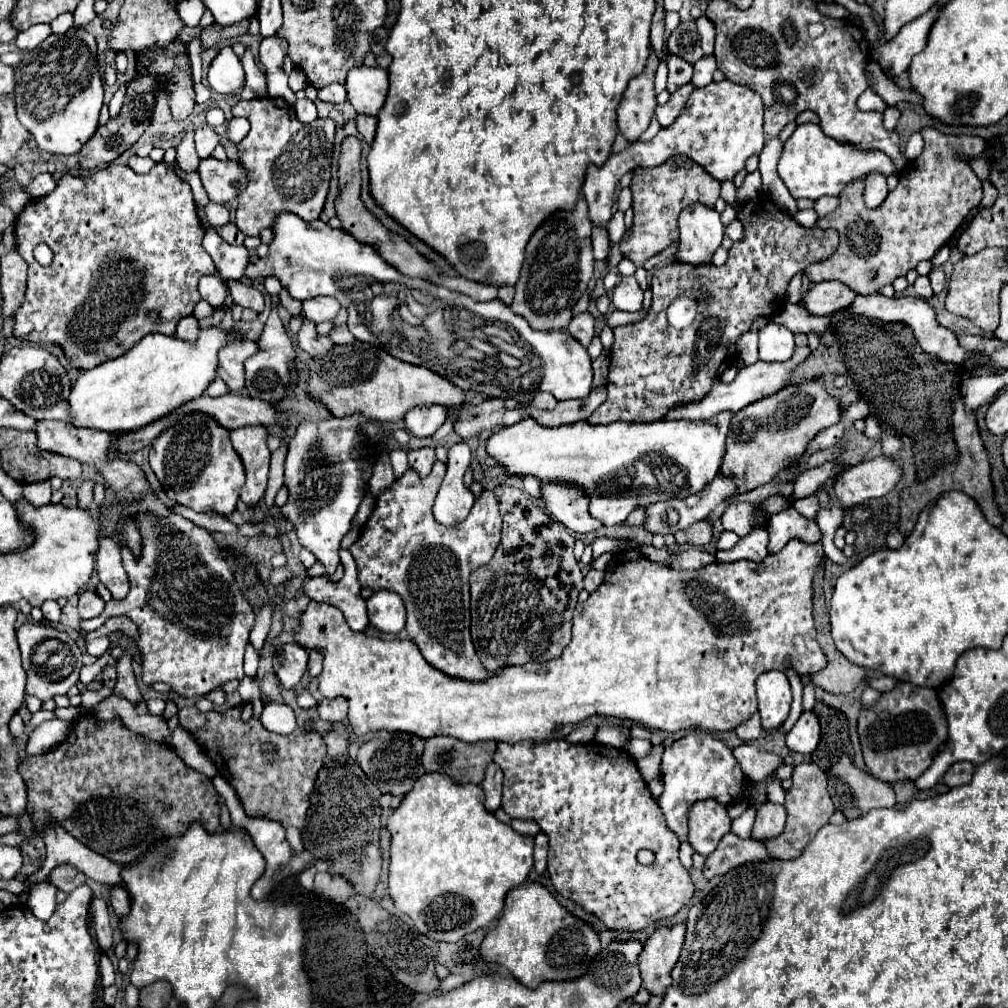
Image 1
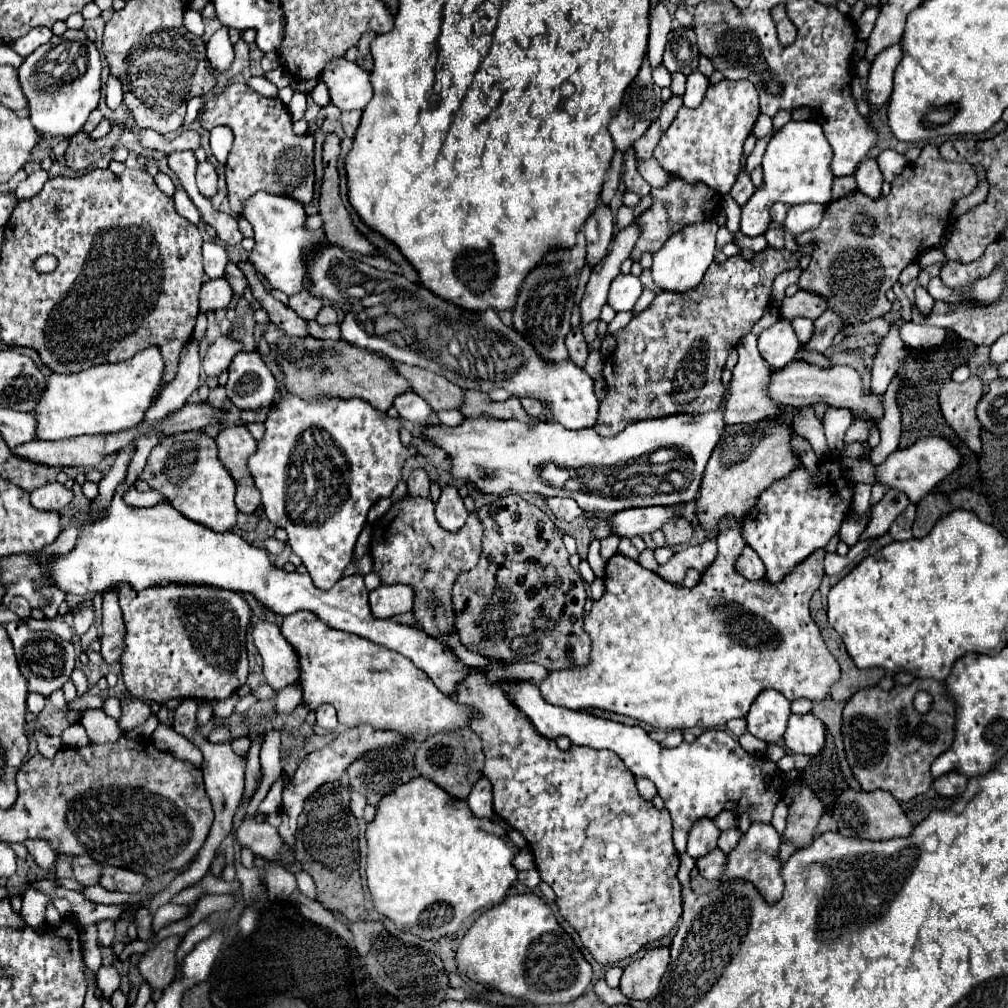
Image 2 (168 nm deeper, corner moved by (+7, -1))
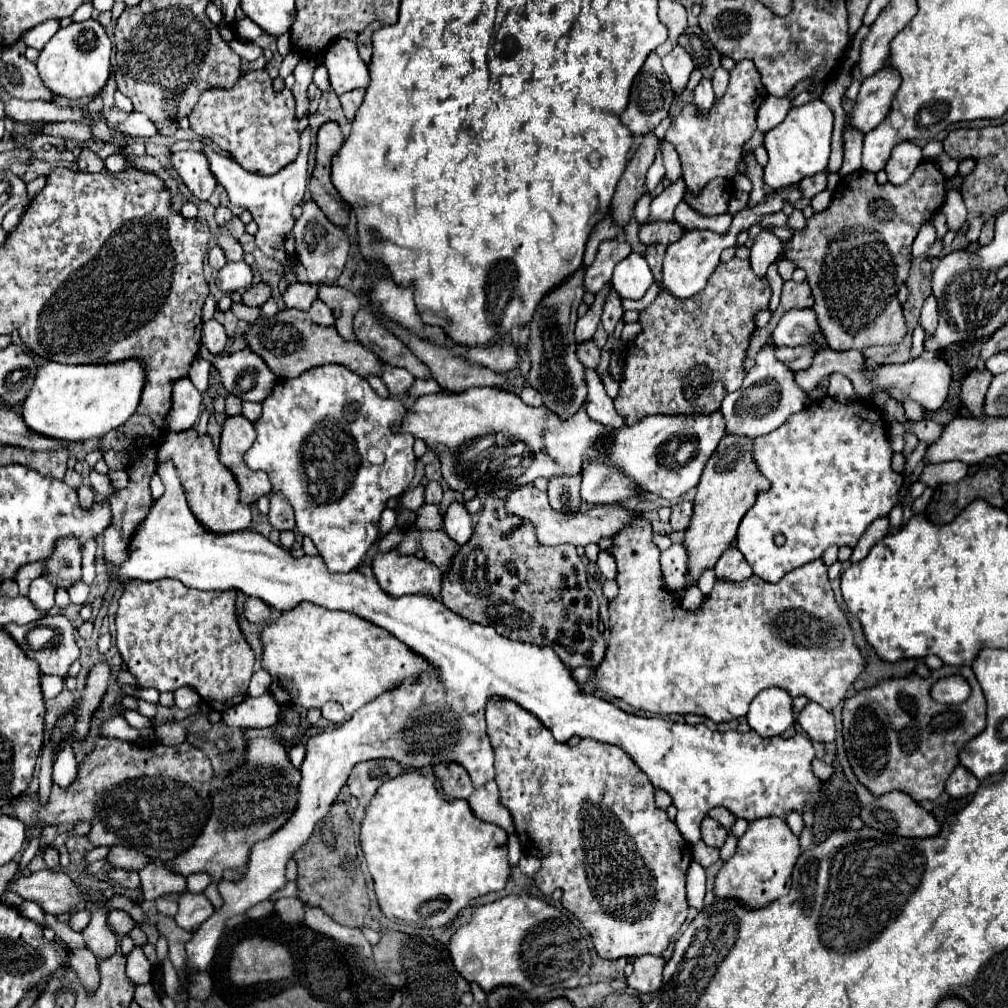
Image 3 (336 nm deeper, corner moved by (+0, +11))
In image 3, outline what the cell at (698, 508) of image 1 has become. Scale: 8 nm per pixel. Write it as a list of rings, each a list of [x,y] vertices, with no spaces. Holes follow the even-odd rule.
[[[533,484],[529,486],[521,486],[517,490],[513,490],[507,498],[505,498],[505,508],[511,514],[517,514],[521,518],[527,518],[533,526],[535,526],[535,534],[539,538],[541,544],[545,546],[559,546],[559,544],[573,544],[573,546],[587,546],[591,542],[599,542],[601,538],[611,538],[613,534],[617,534],[617,530],[621,530],[627,522],[631,522],[633,518],[637,518],[639,514],[629,512],[625,508],[619,506],[599,506],[599,508],[591,508],[583,514],[563,514],[557,512],[549,506],[547,500],[547,492],[537,490]]]

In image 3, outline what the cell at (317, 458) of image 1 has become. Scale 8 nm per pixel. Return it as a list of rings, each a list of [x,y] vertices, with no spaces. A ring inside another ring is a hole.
[[[325,364],[297,378],[277,380],[261,406],[263,412],[253,424],[257,438],[245,454],[245,464],[251,470],[267,472],[273,490],[287,496],[295,510],[297,530],[315,542],[331,572],[355,570],[363,564],[365,552],[379,536],[379,518],[387,500],[407,492],[415,474],[415,438],[411,434],[393,434],[393,424],[399,424],[405,416],[403,402],[397,398],[381,398],[367,380],[349,372],[347,366]],[[369,448],[383,450],[385,464],[369,464]]]

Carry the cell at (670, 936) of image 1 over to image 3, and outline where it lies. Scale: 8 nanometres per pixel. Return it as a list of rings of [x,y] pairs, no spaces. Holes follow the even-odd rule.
[[[641,956],[635,960],[635,970],[627,978],[627,984],[637,992],[657,992],[661,988],[663,958],[659,956]]]

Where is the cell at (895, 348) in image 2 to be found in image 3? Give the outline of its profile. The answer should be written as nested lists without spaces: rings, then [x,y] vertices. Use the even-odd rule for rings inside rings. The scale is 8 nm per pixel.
[[[927,222],[925,226],[921,226],[921,230],[913,242],[913,258],[923,256],[933,242],[935,242],[935,226]]]

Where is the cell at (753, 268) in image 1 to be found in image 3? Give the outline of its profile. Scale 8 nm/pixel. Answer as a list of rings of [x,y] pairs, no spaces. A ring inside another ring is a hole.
[[[731,258],[729,262],[721,262],[713,276],[709,278],[705,290],[695,294],[693,298],[679,300],[671,296],[667,290],[655,298],[655,302],[639,316],[643,326],[641,334],[627,346],[625,370],[621,378],[621,390],[615,398],[615,410],[627,420],[627,424],[635,424],[645,416],[655,414],[713,414],[719,410],[725,394],[737,390],[747,374],[743,368],[749,338],[755,330],[755,312],[769,306],[771,288],[767,280],[753,274],[751,264],[741,258]]]

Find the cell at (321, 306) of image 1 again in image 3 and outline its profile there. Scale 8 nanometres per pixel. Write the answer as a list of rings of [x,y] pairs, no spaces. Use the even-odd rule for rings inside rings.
[[[293,282],[287,286],[283,292],[283,302],[287,308],[297,308],[297,310],[309,310],[309,306],[317,300],[317,284],[303,284],[303,282]]]

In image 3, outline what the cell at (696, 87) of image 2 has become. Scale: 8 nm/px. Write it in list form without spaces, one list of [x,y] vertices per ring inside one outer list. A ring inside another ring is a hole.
[[[703,78],[701,84],[695,88],[693,104],[695,104],[695,108],[697,108],[703,116],[707,116],[709,110],[711,110],[711,106],[713,106],[713,102],[715,102],[715,96],[713,96],[713,88],[711,88],[711,80]]]

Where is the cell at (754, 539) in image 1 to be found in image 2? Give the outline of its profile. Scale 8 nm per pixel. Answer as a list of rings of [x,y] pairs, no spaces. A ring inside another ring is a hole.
[[[744,546],[742,554],[738,556],[736,570],[738,570],[744,578],[748,578],[748,580],[758,580],[758,578],[762,578],[762,576],[766,574],[762,560],[760,560],[758,554],[756,554],[754,550],[750,550],[748,546]]]

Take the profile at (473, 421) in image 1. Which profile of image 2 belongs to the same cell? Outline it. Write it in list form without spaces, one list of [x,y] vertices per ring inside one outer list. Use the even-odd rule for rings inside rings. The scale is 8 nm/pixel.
[[[394,362],[394,366],[398,368],[398,372],[402,376],[406,376],[412,384],[412,390],[416,394],[420,394],[434,412],[440,410],[458,410],[464,402],[464,390],[460,386],[456,386],[454,382],[446,380],[440,374],[434,374],[430,370],[422,370],[422,368],[414,368],[414,366],[406,366],[400,362]]]

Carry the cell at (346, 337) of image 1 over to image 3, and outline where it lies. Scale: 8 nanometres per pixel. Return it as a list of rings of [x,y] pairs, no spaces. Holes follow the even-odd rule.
[[[321,300],[313,302],[313,306],[309,308],[309,316],[311,316],[313,322],[317,322],[321,326],[333,326],[335,324],[335,318],[333,318],[331,310]]]

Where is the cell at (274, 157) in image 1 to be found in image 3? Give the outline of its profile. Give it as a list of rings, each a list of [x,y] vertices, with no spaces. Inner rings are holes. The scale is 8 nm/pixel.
[[[253,70],[239,78],[237,86],[231,90],[213,88],[203,92],[195,110],[189,114],[191,130],[199,136],[215,142],[221,150],[227,150],[237,164],[241,164],[249,172],[257,174],[275,174],[283,166],[287,166],[299,154],[299,134],[297,134],[297,120],[295,120],[295,98],[291,90],[275,92],[273,80],[269,78],[267,70]]]

